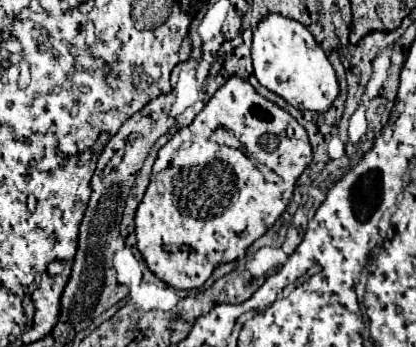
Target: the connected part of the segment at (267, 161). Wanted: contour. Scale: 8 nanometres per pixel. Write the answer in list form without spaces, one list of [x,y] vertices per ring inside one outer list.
[[[237,75],[229,77],[195,121],[179,129],[159,149],[151,183],[135,211],[137,249],[149,271],[175,289],[195,289],[221,263],[243,259],[253,241],[285,211],[295,181],[309,161],[311,145],[305,129],[279,105],[261,97],[249,81]]]

